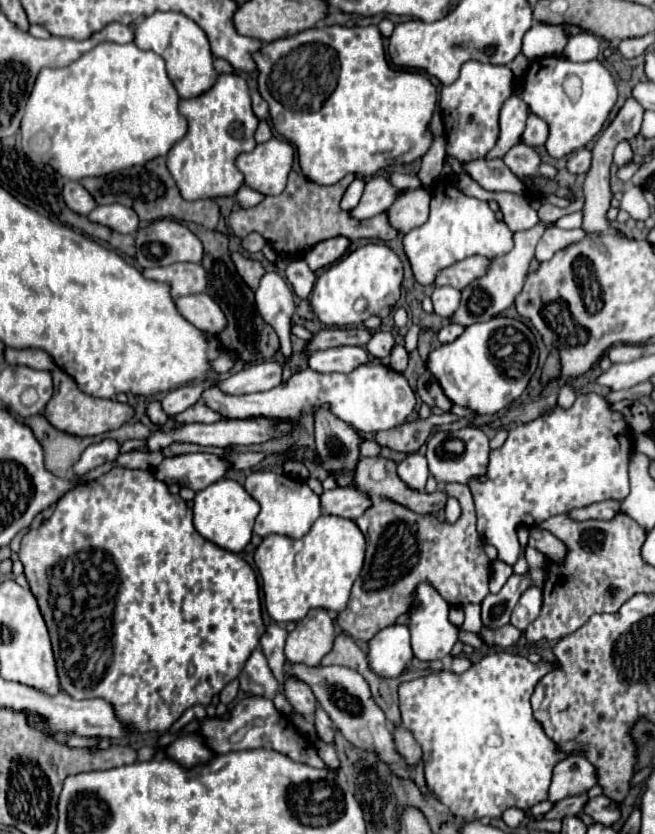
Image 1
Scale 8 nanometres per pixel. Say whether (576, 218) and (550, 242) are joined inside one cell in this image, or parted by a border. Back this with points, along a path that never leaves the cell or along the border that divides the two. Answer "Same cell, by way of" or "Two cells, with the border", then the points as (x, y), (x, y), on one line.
Two cells, with the border (555, 224), (557, 227), (566, 230), (581, 228)

